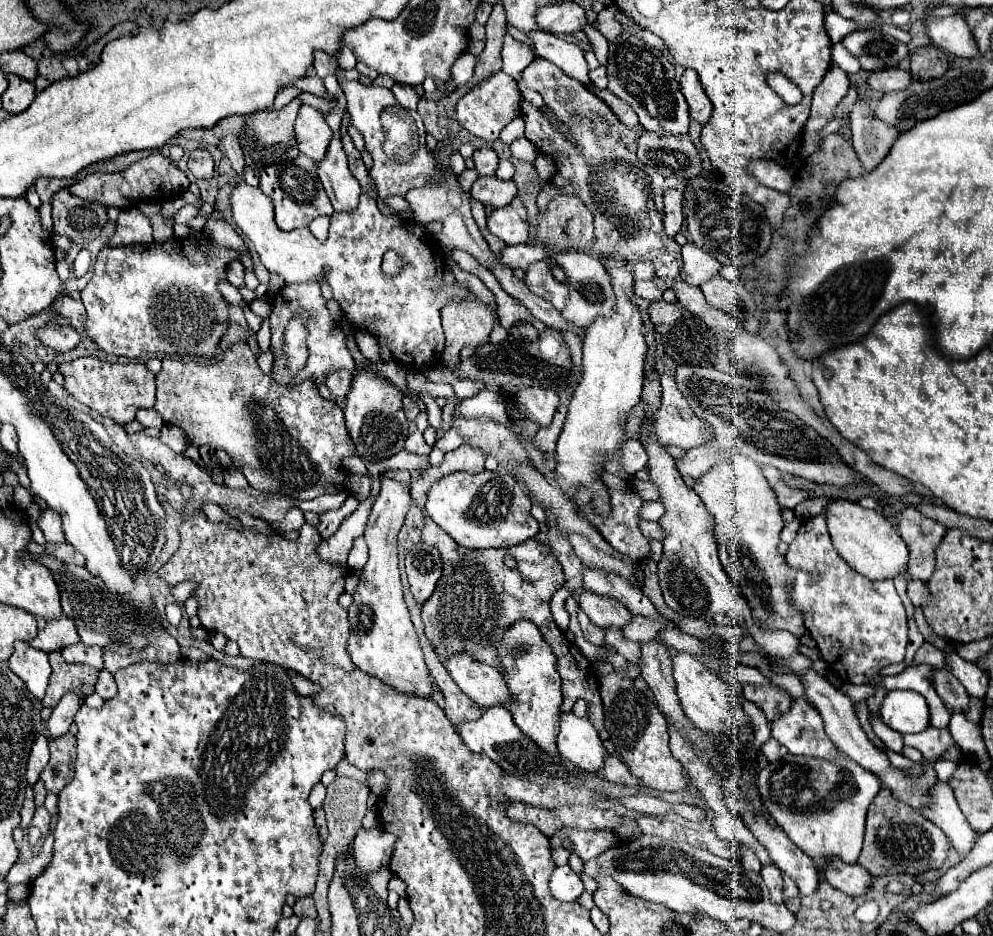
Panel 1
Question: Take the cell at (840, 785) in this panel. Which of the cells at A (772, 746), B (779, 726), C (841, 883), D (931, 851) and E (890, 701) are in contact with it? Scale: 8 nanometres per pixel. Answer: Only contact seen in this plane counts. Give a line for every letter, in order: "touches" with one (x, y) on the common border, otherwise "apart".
A: touches (778, 759)
B: touches (819, 758)
C: touches (836, 858)
D: touches (864, 824)
E: apart

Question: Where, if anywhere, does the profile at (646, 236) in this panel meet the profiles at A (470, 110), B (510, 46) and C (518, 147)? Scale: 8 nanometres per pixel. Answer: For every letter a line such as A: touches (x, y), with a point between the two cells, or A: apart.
A: touches (519, 95)
B: touches (525, 68)
C: touches (533, 144)

